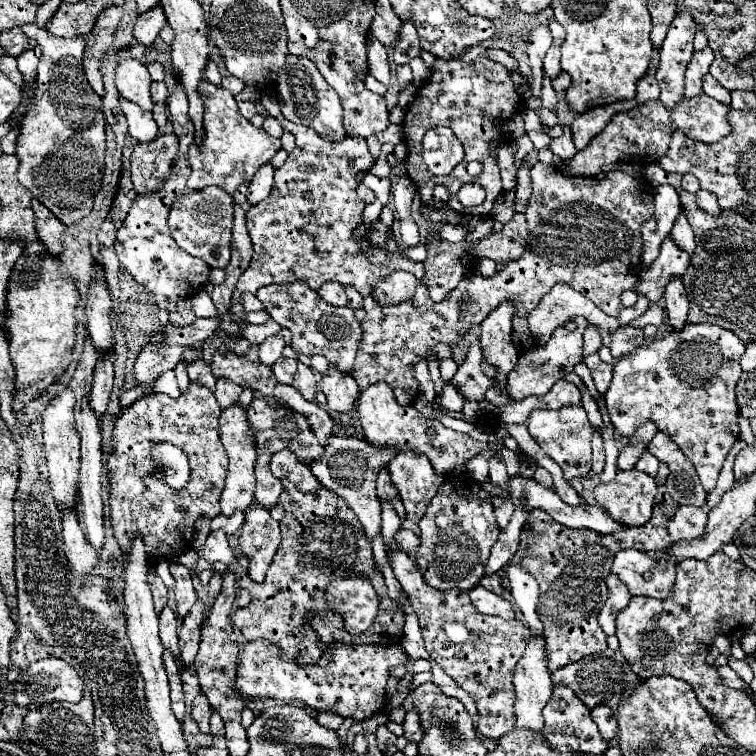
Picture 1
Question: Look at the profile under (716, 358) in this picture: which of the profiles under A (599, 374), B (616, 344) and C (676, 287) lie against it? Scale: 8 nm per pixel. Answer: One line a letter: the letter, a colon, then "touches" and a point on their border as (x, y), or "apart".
A: touches (611, 379)
B: touches (628, 353)
C: touches (678, 330)

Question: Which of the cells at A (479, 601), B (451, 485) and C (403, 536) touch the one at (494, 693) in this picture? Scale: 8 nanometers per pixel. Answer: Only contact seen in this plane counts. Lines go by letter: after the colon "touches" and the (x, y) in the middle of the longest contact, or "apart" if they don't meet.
A: touches (486, 613)
B: touches (432, 585)
C: touches (399, 546)

